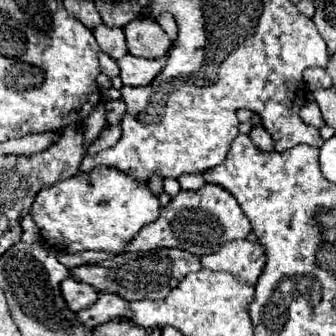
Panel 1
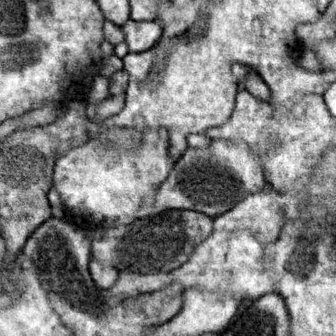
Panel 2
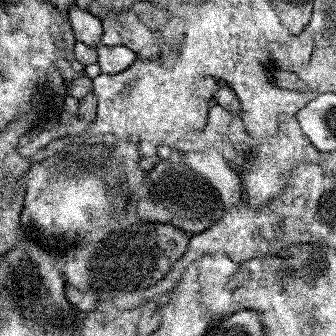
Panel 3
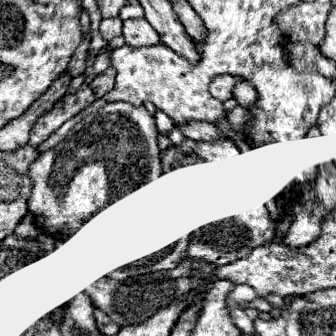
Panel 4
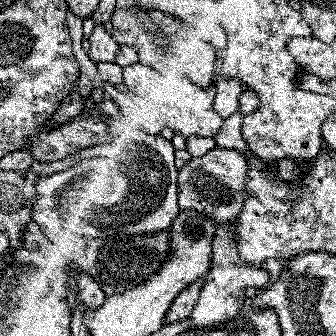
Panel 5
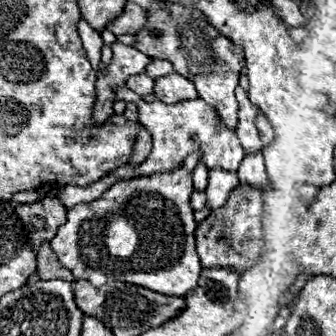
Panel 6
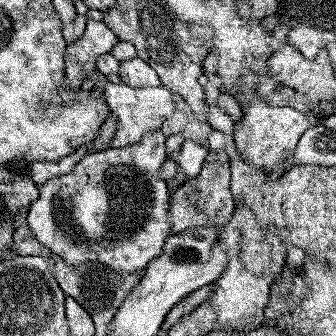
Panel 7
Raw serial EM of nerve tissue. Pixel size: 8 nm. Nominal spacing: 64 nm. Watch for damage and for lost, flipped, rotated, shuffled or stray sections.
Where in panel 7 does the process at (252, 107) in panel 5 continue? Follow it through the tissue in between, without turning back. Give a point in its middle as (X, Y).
(229, 103)

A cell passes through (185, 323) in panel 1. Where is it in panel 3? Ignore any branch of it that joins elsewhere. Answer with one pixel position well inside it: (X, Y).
(215, 271)

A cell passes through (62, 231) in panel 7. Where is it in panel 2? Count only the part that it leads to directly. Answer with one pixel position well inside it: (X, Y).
(112, 180)

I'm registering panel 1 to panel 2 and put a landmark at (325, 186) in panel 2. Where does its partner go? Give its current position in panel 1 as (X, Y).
(305, 241)

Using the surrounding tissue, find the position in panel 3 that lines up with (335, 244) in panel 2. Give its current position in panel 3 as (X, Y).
(311, 259)

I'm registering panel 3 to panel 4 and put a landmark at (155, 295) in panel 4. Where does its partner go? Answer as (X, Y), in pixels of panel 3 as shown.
(132, 268)

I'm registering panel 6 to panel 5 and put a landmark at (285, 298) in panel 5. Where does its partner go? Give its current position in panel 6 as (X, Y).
(294, 335)

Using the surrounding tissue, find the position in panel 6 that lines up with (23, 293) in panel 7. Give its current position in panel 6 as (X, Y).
(39, 319)

